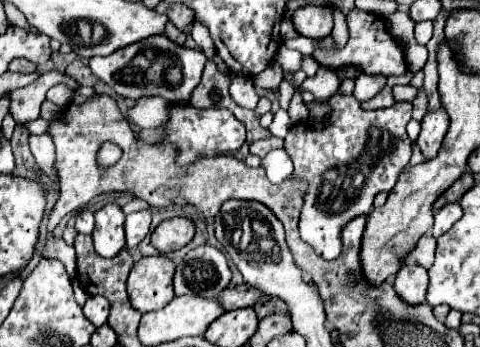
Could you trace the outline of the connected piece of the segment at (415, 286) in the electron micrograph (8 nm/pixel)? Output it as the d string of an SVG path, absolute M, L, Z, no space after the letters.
M407 263L407 267L401 267L397 271L393 287L405 303L415 305L425 301L427 283L429 283L429 271L423 265Z

